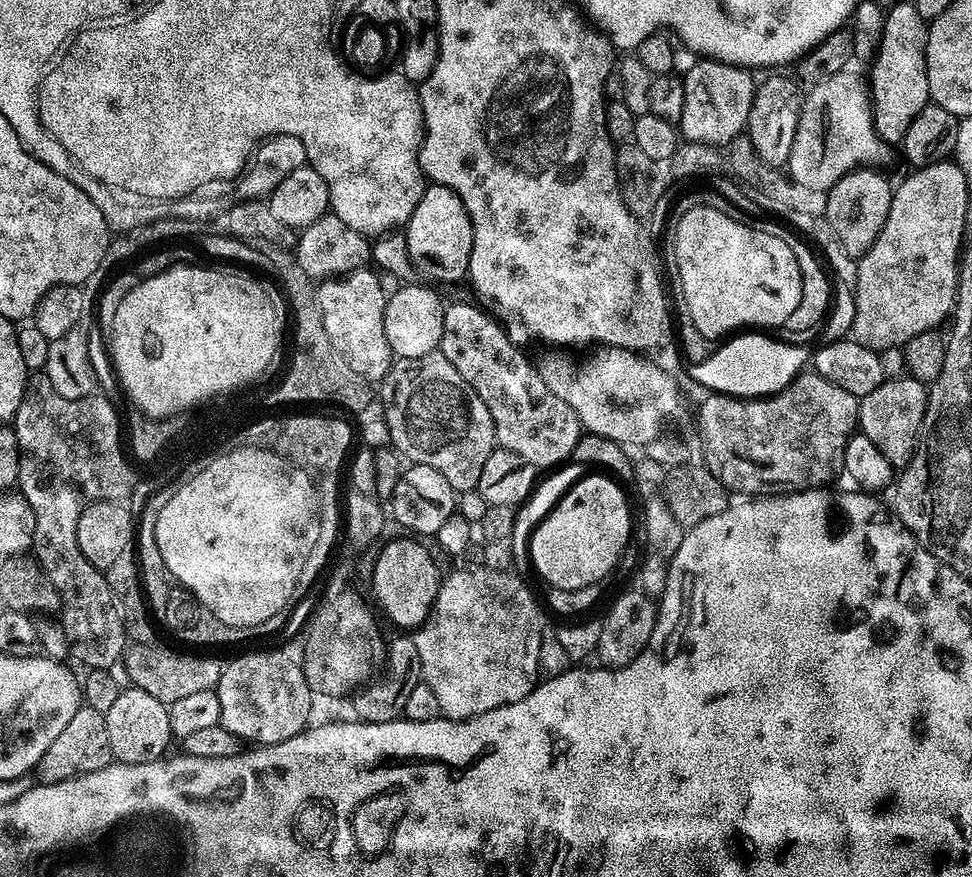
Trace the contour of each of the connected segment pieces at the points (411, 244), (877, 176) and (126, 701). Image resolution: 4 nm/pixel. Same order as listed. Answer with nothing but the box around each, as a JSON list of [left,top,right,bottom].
[[403,183,474,280],[823,166,893,258],[104,687,174,764]]

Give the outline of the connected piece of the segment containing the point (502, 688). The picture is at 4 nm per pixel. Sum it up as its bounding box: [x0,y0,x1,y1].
[415,566,541,720]

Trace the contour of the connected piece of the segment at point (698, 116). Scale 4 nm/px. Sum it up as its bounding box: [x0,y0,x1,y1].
[678,58,757,146]

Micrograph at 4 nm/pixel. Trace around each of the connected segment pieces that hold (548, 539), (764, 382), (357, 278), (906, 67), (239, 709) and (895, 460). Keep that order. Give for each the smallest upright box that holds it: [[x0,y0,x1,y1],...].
[[530,474,632,590],[691,332,810,398],[317,267,394,382],[870,3,930,145],[214,652,314,746],[859,374,928,470]]

